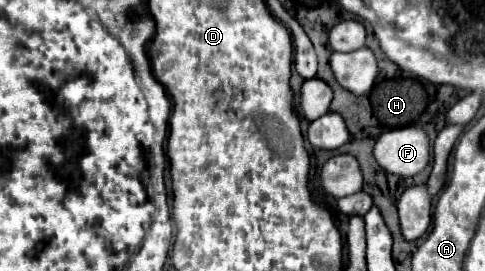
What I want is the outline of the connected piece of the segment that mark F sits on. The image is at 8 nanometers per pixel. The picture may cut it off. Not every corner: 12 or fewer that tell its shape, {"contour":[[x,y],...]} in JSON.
{"contour":[[417,126],[387,130],[373,156],[381,170],[411,178],[429,164]]}

